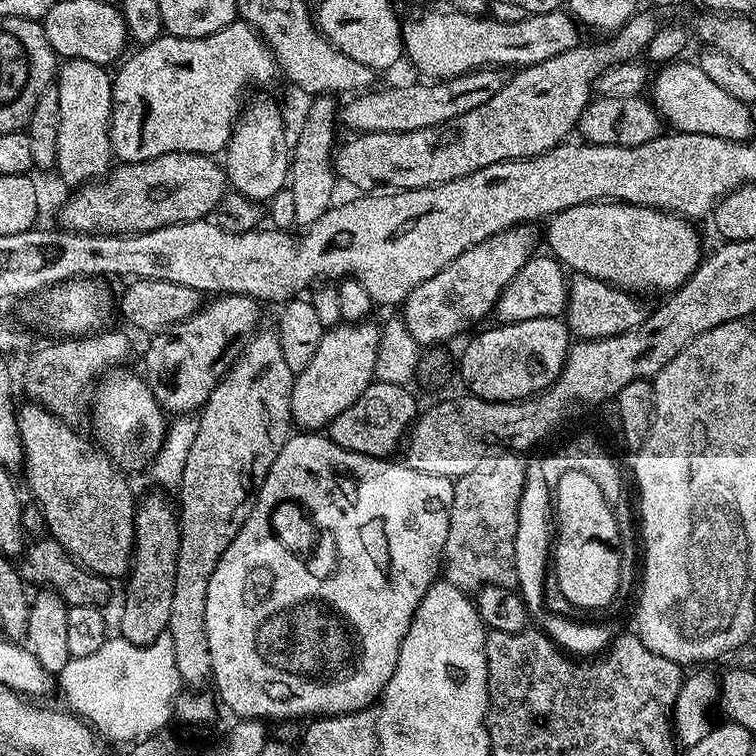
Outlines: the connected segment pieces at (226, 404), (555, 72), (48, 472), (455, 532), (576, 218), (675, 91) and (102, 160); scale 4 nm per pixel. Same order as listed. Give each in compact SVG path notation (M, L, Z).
M257 331L239 349L231 368L217 382L215 390L198 413L198 434L194 434L190 455L186 457L186 470L182 470L178 485L180 549L178 566L174 570L174 598L170 598L170 622L166 633L173 640L174 659L181 681L192 690L203 689L204 683L213 679L210 642L206 634L206 590L210 590L210 578L222 554L226 554L226 546L234 542L238 530L242 530L252 507L256 505L256 496L270 466L274 466L274 458L278 458L293 431L290 410L293 379L294 374L290 366L286 366L286 358L282 358L282 346L275 331Z
M638 10L635 15L631 16L627 22L625 22L623 27L621 27L617 33L615 33L611 38L605 39L608 40L606 42L600 42L590 46L587 46L587 44L581 44L578 47L563 51L562 54L555 55L554 58L546 59L545 62L532 64L528 68L519 69L516 73L511 75L510 79L505 81L502 90L496 92L490 98L490 102L482 102L482 106L478 106L478 110L470 110L470 114L462 114L458 118L450 118L450 122L442 122L438 126L430 126L429 128L423 128L422 130L410 130L409 132L361 132L353 135L351 137L353 140L346 141L344 145L341 143L339 147L335 149L334 171L343 183L345 180L346 183L353 184L354 187L360 188L356 190L359 190L361 193L372 194L377 190L429 188L435 184L457 180L466 174L470 174L474 170L482 170L491 164L497 164L498 162L510 160L527 160L530 157L536 157L538 154L548 152L550 149L555 148L557 144L563 143L569 137L567 135L570 130L572 129L573 131L577 127L581 115L584 113L585 106L592 99L595 82L599 74L602 74L602 71L608 69L612 65L616 65L618 63L633 63L634 61L637 61L647 51L649 42L651 38L654 38L654 34L657 33L659 27L660 22L656 20L652 13L644 12L644 10Z
M21 403L16 417L24 447L22 476L28 479L28 488L32 491L33 498L40 503L40 512L52 531L49 532L51 539L58 541L89 572L95 572L97 576L105 578L127 577L132 566L137 506L137 501L132 500L132 488L128 485L129 477L116 467L103 448L91 439L88 441L86 437L79 436L67 419L55 416L42 405Z
M507 450L489 454L470 470L454 480L454 502L450 506L450 530L446 534L446 546L442 557L442 576L449 584L458 586L469 594L488 584L500 584L515 589L518 570L514 562L514 546L518 534L518 506L522 502L522 490L526 482L528 464L523 455Z
M597 202L595 204L579 204L578 206L570 206L566 210L556 213L547 221L548 224L548 248L547 251L555 256L565 269L571 270L576 274L593 276L599 280L604 280L608 284L613 284L615 288L623 288L625 292L633 294L641 294L640 292L664 292L660 294L668 294L673 290L685 284L694 269L700 265L702 259L702 251L700 252L700 236L696 233L696 228L691 219L678 216L674 212L662 212L659 208L643 208L640 204L621 204L619 202Z
M668 62L663 65L664 68L660 73L655 73L654 79L650 84L650 93L652 92L652 96L650 95L651 103L654 105L657 112L660 113L660 119L663 121L665 125L669 124L669 129L675 130L677 132L693 132L694 134L710 134L714 138L726 138L727 140L742 140L745 142L751 141L753 139L752 136L752 111L753 109L742 103L738 98L730 98L730 94L726 94L726 90L720 89L717 84L706 74L702 74L702 70L700 69L699 63L692 62L692 64L680 64L684 62Z
M64 60L54 87L58 90L58 150L55 171L71 186L83 186L108 175L114 164L112 150L112 81L103 64Z

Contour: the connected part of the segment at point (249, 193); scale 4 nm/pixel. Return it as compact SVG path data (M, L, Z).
M264 100L252 109L245 111L236 122L232 130L232 137L227 148L222 153L222 164L228 174L229 185L247 200L267 202L278 190L282 190L288 183L288 166L290 163L290 140L284 137L284 116L276 109L272 100Z

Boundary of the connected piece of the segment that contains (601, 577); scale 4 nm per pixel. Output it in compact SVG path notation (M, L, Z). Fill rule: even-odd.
M570 470L570 474L562 474L558 482L554 485L554 572L556 568L556 585L555 587L561 594L571 602L573 609L580 608L604 608L616 596L616 591L620 588L620 552L616 549L616 539L620 536L620 528L616 525L616 516L613 505L606 502L602 490L598 490L598 482L590 478L588 474L582 474L578 470Z

